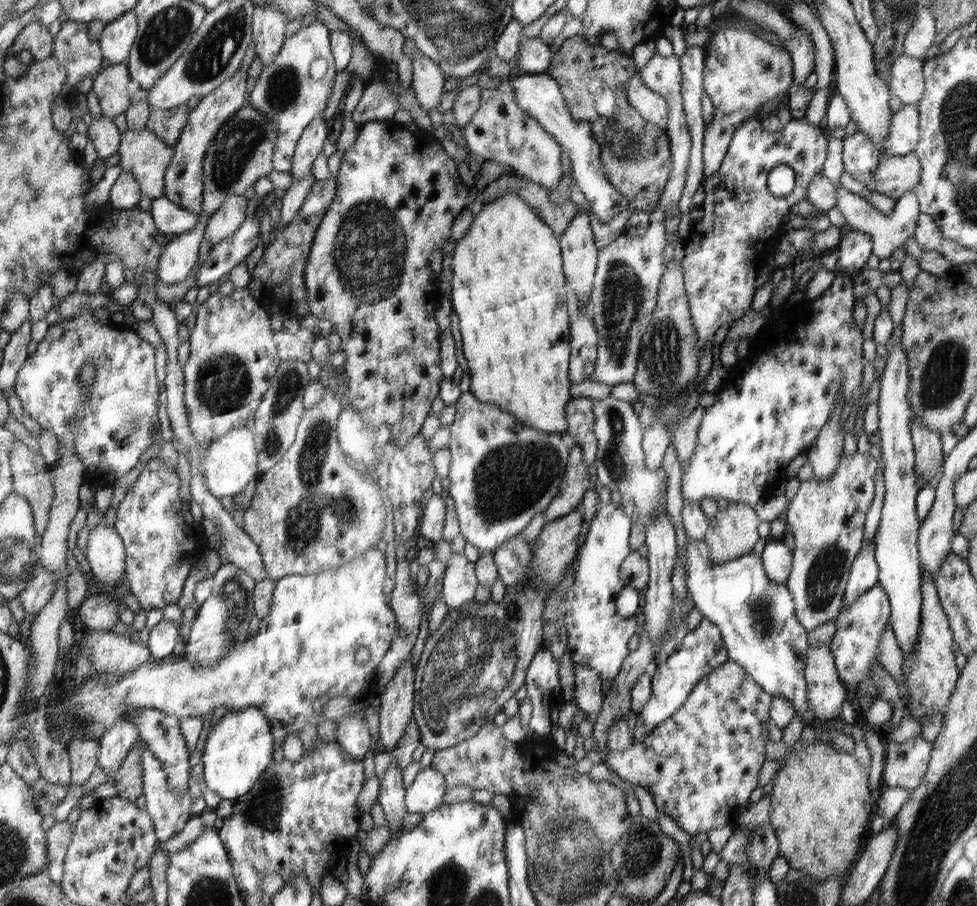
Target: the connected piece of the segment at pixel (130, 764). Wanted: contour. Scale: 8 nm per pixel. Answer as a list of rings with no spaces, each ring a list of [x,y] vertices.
[[[132,748],[124,758],[118,771],[114,771],[114,786],[118,788],[118,795],[133,803],[143,793],[143,764],[140,750]]]

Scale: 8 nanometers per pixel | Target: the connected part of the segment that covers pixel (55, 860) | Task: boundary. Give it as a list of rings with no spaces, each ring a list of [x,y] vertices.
[[[66,821],[58,822],[48,830],[48,875],[53,882],[61,882],[63,864],[70,841],[72,828]]]

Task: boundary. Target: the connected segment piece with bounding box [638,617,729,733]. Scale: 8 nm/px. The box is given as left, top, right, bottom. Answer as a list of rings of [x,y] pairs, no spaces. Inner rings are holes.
[[[703,617],[700,624],[688,631],[682,643],[676,650],[656,667],[651,678],[651,697],[638,714],[646,726],[648,733],[656,729],[662,722],[668,720],[688,699],[694,686],[706,677],[714,668],[724,664],[729,659],[726,646],[722,640],[720,629],[708,618]]]

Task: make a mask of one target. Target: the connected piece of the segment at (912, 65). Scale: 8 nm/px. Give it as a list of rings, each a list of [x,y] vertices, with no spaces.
[[[905,53],[896,56],[891,62],[890,77],[886,79],[890,94],[898,96],[905,105],[918,105],[924,95],[923,64],[923,60],[911,58]]]

